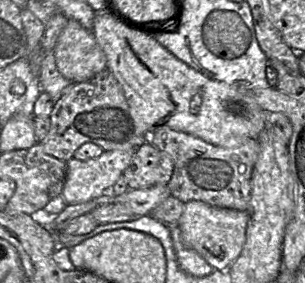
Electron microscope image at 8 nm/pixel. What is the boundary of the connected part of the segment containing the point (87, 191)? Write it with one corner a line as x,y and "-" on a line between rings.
135,150
104,151
99,157
89,160
75,158
66,162
66,177
62,196
67,204
82,203
96,200
101,195
110,192
114,183
130,164

